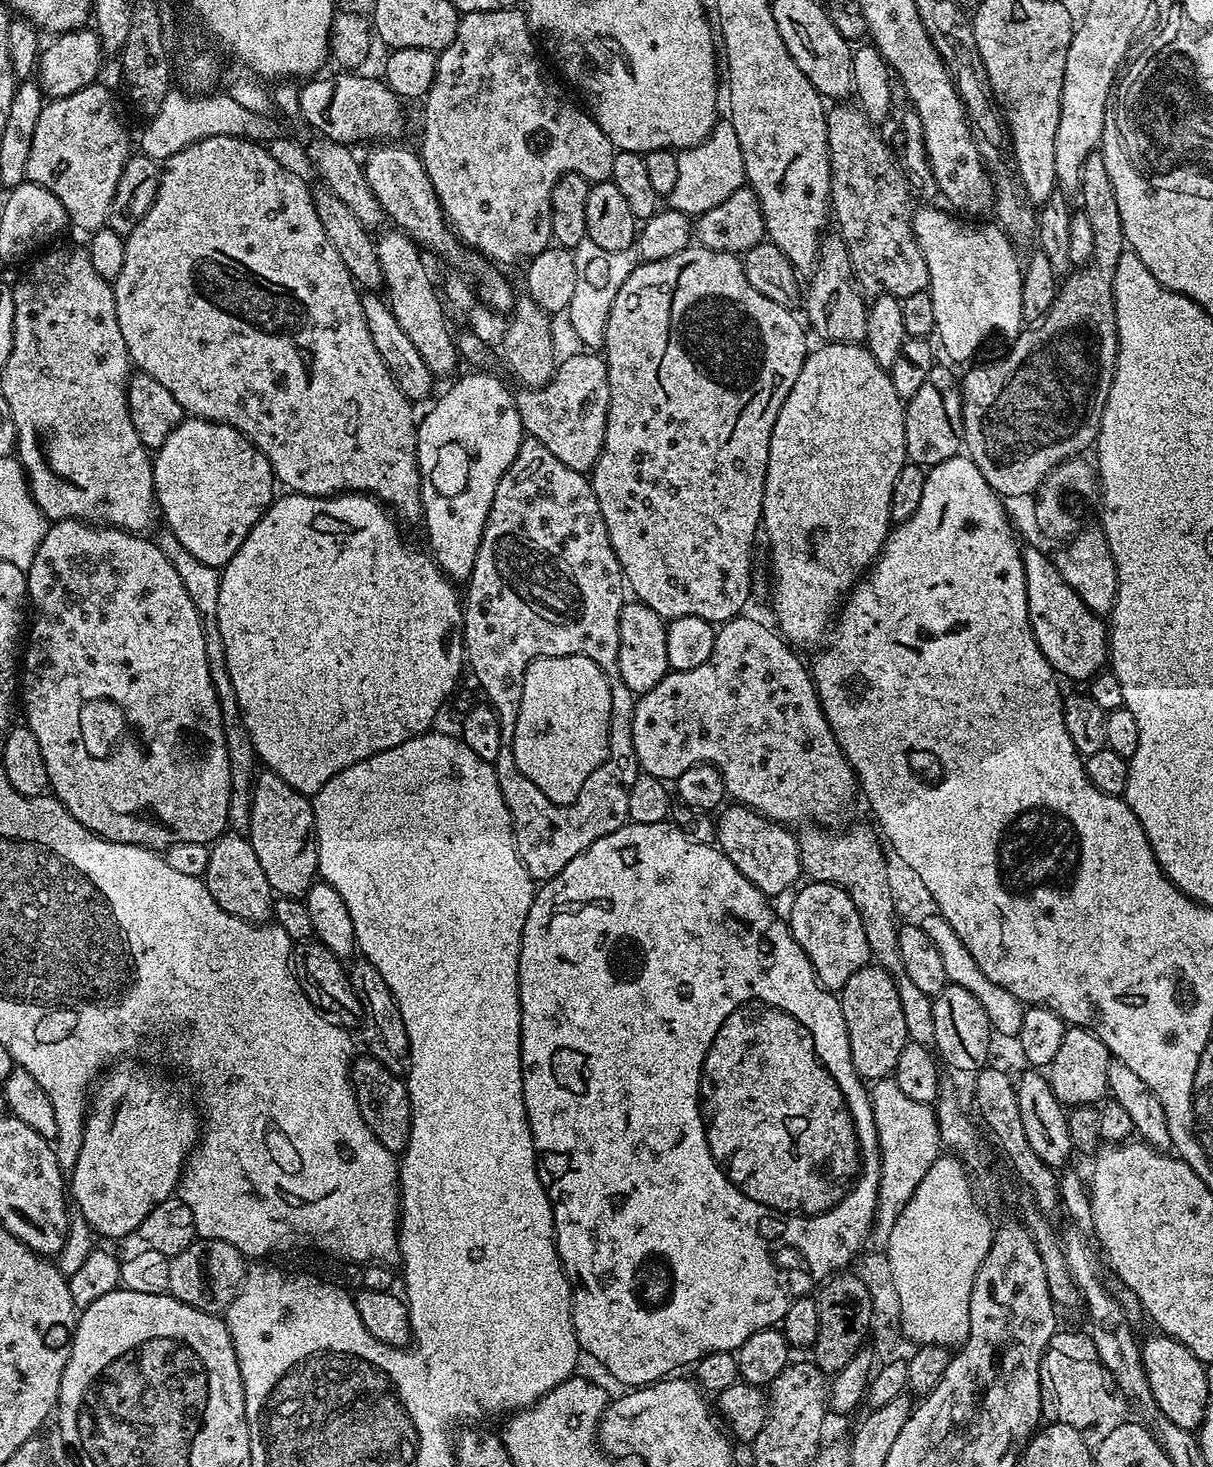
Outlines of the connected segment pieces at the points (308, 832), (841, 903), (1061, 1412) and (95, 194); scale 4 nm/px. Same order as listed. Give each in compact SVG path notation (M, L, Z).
M257 771L252 781L252 805L246 837L277 897L290 900L307 897L310 886L318 880L316 815L309 797L282 782L278 774Z
M805 883L805 888L792 900L792 909L786 915L789 932L802 946L806 958L816 971L820 985L829 990L839 990L850 982L858 970L869 967L870 946L866 942L864 920L854 906L852 895L837 884Z
M1058 1330L1052 1336L1039 1368L1040 1409L1041 1415L1047 1421L1074 1426L1084 1432L1110 1415L1120 1398L1113 1376L1102 1366L1101 1358L1098 1357L1098 1350L1095 1349L1092 1338L1087 1333L1080 1332Z
M97 82L86 86L82 90L78 90L74 94L66 94L62 98L57 100L49 99L47 103L43 105L41 113L38 116L37 126L34 129L34 138L30 147L30 156L26 159L26 180L27 183L37 184L40 189L47 195L58 198L58 202L62 206L62 210L66 210L68 215L68 223L74 229L81 228L85 234L91 234L98 231L98 229L105 227L108 222L108 215L110 214L110 202L114 202L114 190L118 190L118 178L122 176L122 166L126 166L130 155L130 149L128 149L128 132L124 129L122 121L116 117L116 104L112 101L112 96L102 86L103 83Z

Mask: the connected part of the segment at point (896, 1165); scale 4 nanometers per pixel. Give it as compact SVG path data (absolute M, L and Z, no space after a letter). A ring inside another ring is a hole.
M895 1078L875 1081L870 1095L880 1139L880 1197L876 1199L874 1236L884 1242L890 1230L894 1230L898 1214L902 1214L906 1202L910 1202L914 1190L918 1190L918 1182L926 1178L926 1170L930 1170L936 1157L941 1155L942 1145L935 1107L906 1098L906 1094L898 1090Z

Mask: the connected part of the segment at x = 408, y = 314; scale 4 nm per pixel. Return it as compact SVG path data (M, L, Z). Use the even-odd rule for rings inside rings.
M381 231L381 236L375 237L378 262L384 275L383 291L398 326L402 326L402 334L406 334L406 338L414 342L418 354L422 354L422 362L430 366L433 377L440 378L447 372L454 371L456 364L458 365L454 332L448 329L448 320L444 317L446 304L438 288L432 285L432 276L428 273L427 266L420 261L420 245L402 231L391 231Z

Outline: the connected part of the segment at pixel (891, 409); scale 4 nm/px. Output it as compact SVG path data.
M827 342L813 347L804 359L802 370L798 370L798 379L770 434L770 454L766 466L766 482L762 498L762 532L768 535L768 548L772 551L772 612L776 615L775 627L789 645L816 644L829 635L834 621L848 595L862 577L876 563L876 557L884 549L884 540L888 537L892 515L890 514L890 494L894 494L894 481L898 479L898 470L906 463L906 426L904 425L905 401L894 390L894 382L889 376L889 369L878 366L868 353L864 344L829 344Z

